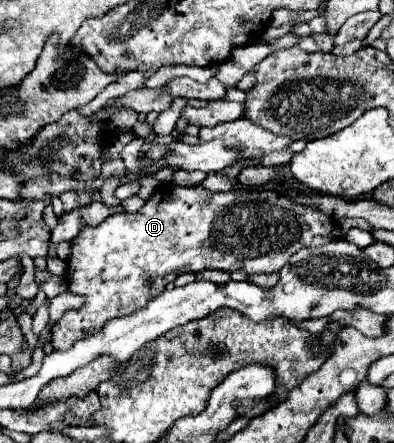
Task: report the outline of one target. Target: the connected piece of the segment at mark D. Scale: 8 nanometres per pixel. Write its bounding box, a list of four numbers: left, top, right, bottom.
[51,184,335,350]

